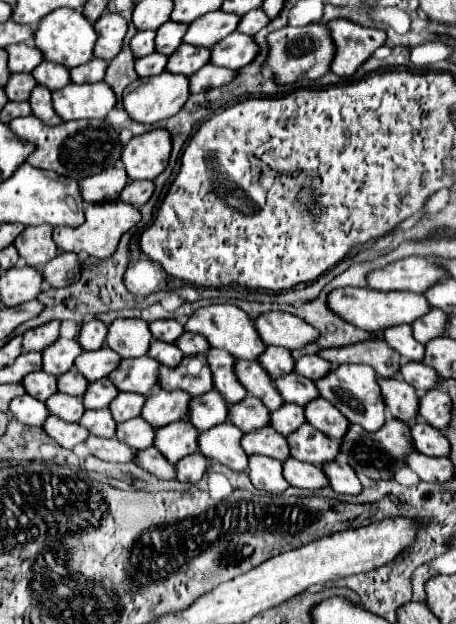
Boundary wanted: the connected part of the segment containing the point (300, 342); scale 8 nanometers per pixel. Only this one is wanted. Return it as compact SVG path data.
M269 311L253 319L259 337L265 345L281 345L287 349L299 349L317 337L317 329L291 313Z

